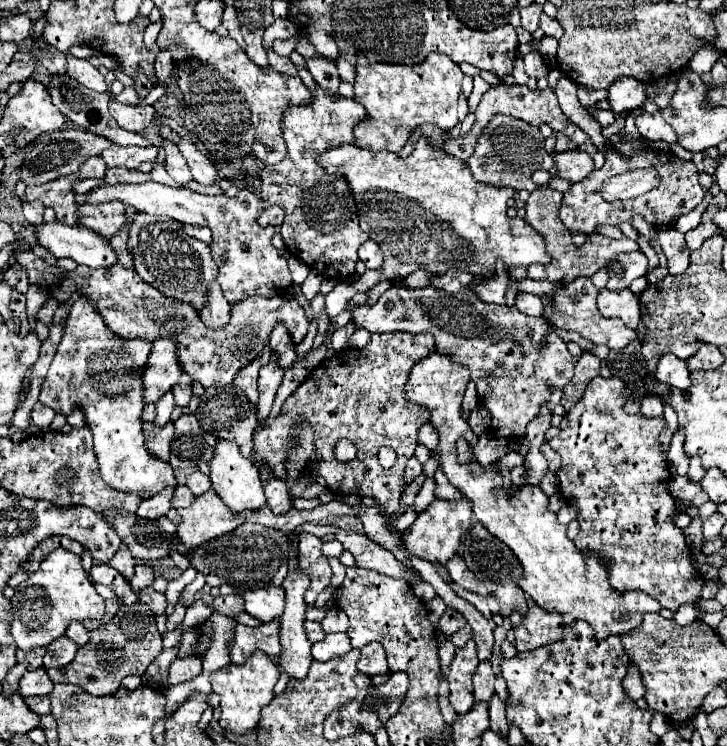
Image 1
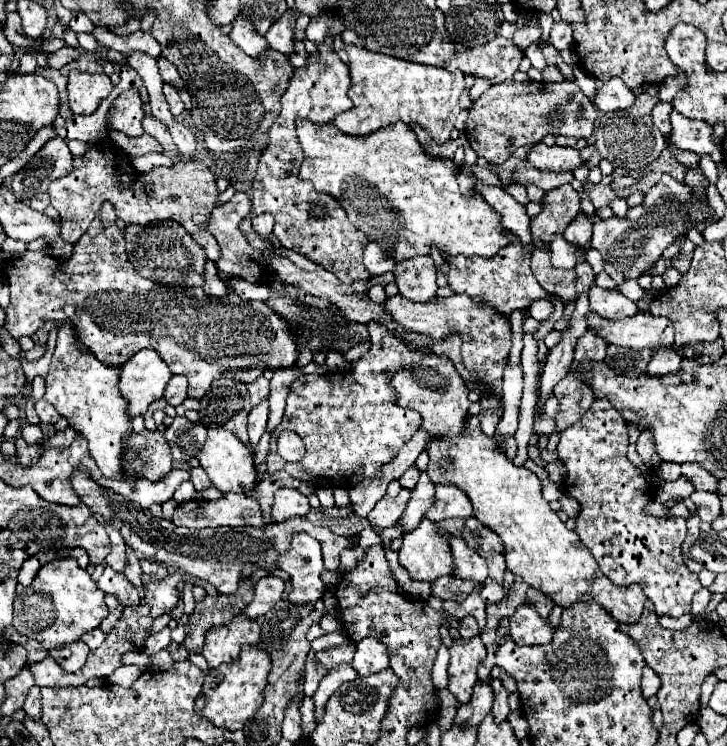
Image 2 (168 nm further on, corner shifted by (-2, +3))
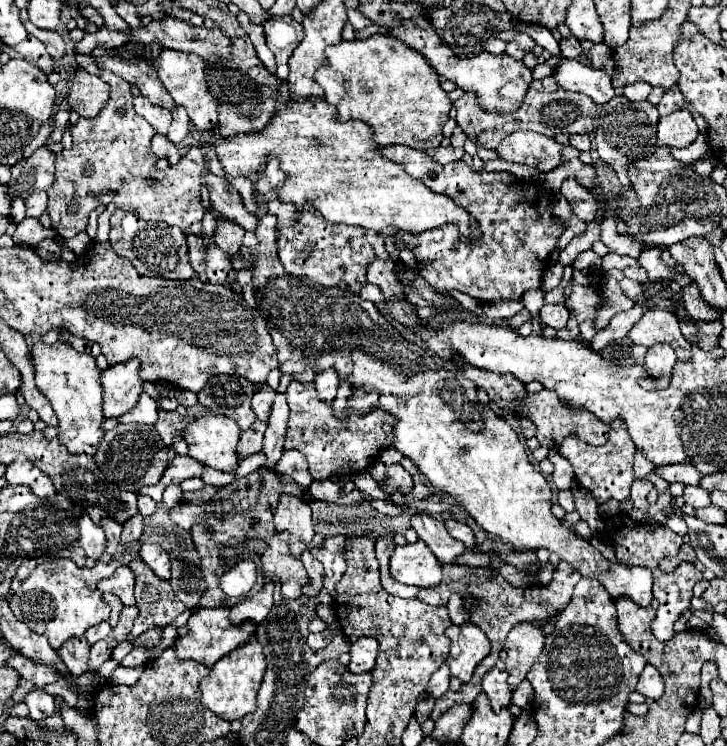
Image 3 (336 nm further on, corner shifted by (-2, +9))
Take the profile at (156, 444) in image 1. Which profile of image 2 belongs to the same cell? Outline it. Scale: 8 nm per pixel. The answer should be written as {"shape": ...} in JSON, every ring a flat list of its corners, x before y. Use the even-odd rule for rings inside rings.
{"shape":[[141,431,133,433,125,443,125,473,137,473,137,479,159,481,171,471,171,451,163,431]]}

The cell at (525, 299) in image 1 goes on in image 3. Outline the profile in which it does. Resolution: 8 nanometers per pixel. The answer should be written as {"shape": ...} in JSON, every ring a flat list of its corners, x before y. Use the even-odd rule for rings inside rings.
{"shape":[[543,305,539,313,541,313,541,321,553,329,565,327,569,319,569,311,565,305]]}

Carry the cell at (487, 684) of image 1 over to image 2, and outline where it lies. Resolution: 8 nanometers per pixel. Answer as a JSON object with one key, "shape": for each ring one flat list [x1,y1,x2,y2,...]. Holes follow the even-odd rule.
{"shape":[[479,681,473,689,471,701,457,709,453,725,457,725,457,727,479,725,485,719,485,715,491,711,491,703,493,703,493,689,489,687,489,681,483,681,483,683]]}

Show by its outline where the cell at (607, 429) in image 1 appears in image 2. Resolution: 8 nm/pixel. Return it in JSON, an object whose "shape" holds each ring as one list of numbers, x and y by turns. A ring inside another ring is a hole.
{"shape":[[595,399,589,413,585,413,575,425,565,429,561,433,561,441,557,447,559,459,567,469,567,475,563,479,565,493,579,501,581,513,577,517,577,529,575,533,581,537,583,545,593,553,597,559,601,571,617,585,629,585,639,583,647,595,649,601,655,605,655,613,659,617,681,617,685,613,691,613,691,599,693,593,701,589,699,577,687,569,681,555,681,545,687,535,685,519,673,517,673,519,661,519,661,517,649,517,643,513,643,507,651,503,651,487,647,485,645,475,631,465,627,459,627,423,623,421,621,413,613,409,613,405,605,399]]}

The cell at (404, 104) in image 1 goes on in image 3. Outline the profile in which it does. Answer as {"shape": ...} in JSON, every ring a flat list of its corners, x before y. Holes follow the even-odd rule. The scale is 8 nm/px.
{"shape":[[373,35,367,41,341,41,339,45,327,47,325,57,327,65,317,71,315,81,323,87,325,101,337,109,337,117,341,121,359,119,371,125,381,145,403,143,413,149,433,149,441,145,443,125,449,119,453,101,441,89,439,75,433,67,429,67,425,57,417,55,417,51,409,51,409,47,397,43,397,39,389,39,387,35]]}

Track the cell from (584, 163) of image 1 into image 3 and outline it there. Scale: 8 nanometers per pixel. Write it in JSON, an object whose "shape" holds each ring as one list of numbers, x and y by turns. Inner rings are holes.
{"shape":[[517,131,507,135,495,151,505,161,523,163,539,171,551,171,561,163,563,149,565,145,557,143,553,137,529,131]]}

